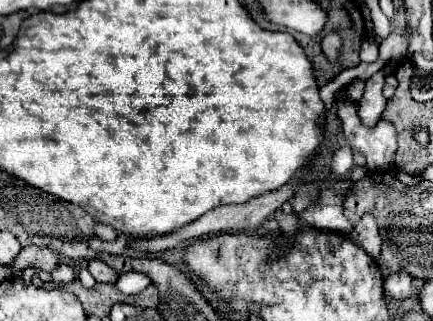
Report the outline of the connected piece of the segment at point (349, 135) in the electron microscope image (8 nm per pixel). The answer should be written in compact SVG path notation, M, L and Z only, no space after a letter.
M338 101L338 117L342 121L344 139L366 157L366 167L370 171L386 171L394 165L396 131L388 121L380 121L372 129L364 127L358 121L352 101Z

